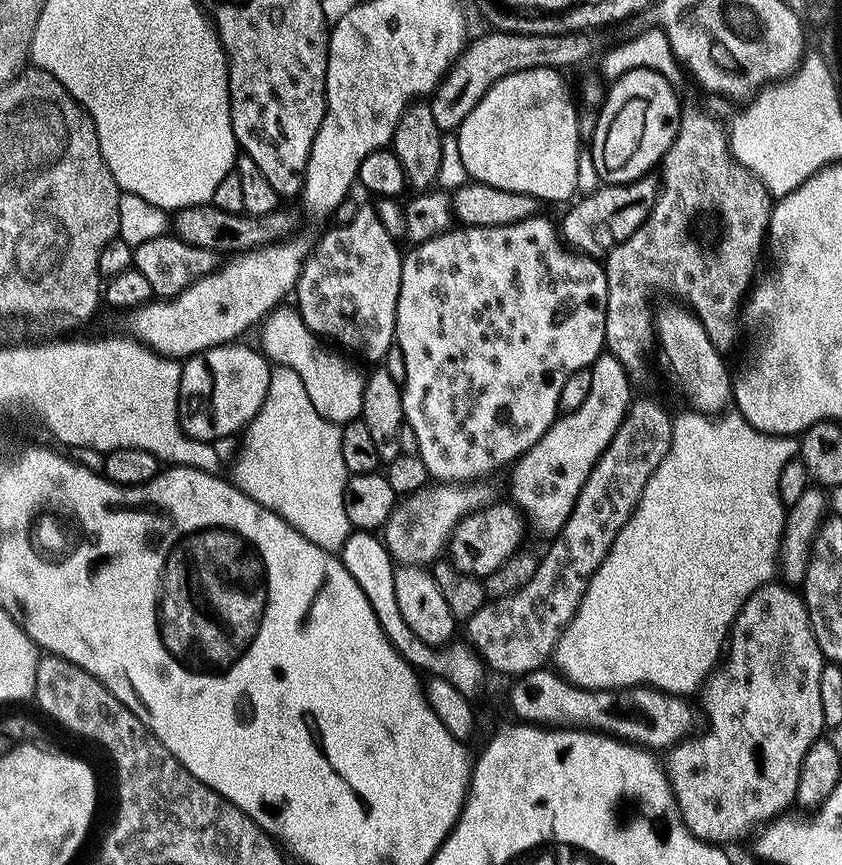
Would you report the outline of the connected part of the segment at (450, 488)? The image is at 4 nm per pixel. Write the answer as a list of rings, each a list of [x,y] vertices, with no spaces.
[[[488,482],[467,484],[433,483],[418,490],[412,496],[405,496],[397,503],[390,518],[382,529],[382,541],[397,565],[428,566],[441,559],[448,547],[448,540],[462,518],[471,512],[479,512],[493,503],[492,488]]]

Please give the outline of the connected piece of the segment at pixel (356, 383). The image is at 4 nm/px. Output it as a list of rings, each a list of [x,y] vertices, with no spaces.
[[[277,306],[264,317],[259,325],[260,344],[264,352],[276,366],[292,368],[298,378],[302,378],[302,386],[306,386],[306,394],[310,394],[310,402],[332,424],[343,426],[357,419],[362,410],[364,397],[365,373],[359,372],[347,355],[339,351],[331,352],[329,345],[321,337],[309,330],[295,307]]]

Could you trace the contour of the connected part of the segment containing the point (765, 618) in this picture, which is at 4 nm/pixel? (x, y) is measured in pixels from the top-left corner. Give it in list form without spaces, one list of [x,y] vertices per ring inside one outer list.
[[[773,582],[754,590],[736,615],[730,636],[722,663],[698,692],[703,715],[708,715],[708,732],[693,734],[666,752],[668,781],[685,826],[699,840],[717,846],[746,835],[751,828],[759,829],[796,804],[802,758],[826,728],[818,687],[826,661],[815,640],[804,597],[795,587]]]

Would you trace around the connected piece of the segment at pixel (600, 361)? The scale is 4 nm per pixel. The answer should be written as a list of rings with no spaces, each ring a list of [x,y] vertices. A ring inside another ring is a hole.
[[[601,354],[590,366],[590,394],[586,402],[578,406],[578,410],[563,413],[511,465],[512,496],[511,503],[520,509],[527,523],[540,536],[551,538],[562,530],[566,518],[570,518],[570,510],[574,510],[574,502],[578,502],[578,494],[582,486],[586,486],[586,478],[590,478],[590,470],[602,458],[606,446],[610,446],[610,438],[618,430],[629,404],[634,399],[633,385],[626,370],[618,358]]]

